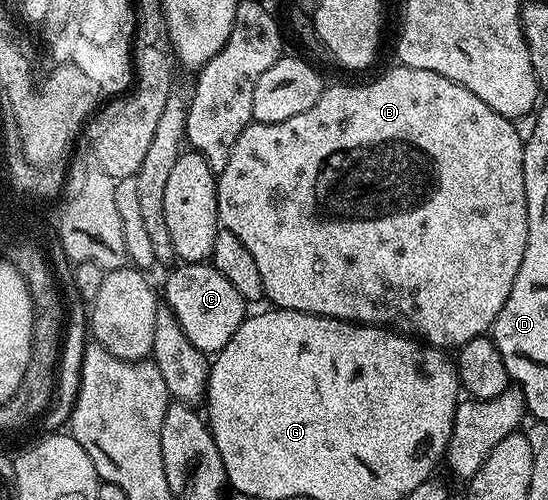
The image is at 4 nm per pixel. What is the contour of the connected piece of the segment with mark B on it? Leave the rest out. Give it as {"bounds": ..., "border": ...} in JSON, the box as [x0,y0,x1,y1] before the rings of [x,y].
{"bounds":[216,64,528,351],"border":[[[397,64],[396,69],[381,75],[377,81],[372,81],[369,85],[332,85],[329,84],[321,93],[318,103],[302,115],[294,115],[294,119],[286,119],[282,123],[262,123],[257,121],[246,127],[242,135],[238,135],[238,143],[230,151],[230,159],[226,167],[216,178],[216,198],[218,199],[218,219],[223,229],[234,231],[238,239],[242,239],[242,244],[246,246],[246,251],[250,251],[250,256],[254,258],[254,263],[258,267],[258,272],[262,275],[262,287],[264,296],[277,309],[293,309],[299,313],[309,313],[319,317],[333,317],[339,321],[355,321],[362,325],[379,325],[387,327],[393,331],[399,331],[405,335],[411,335],[427,344],[434,345],[438,349],[445,351],[459,350],[461,345],[470,343],[470,339],[485,336],[491,330],[494,319],[498,319],[498,311],[502,311],[502,303],[510,295],[510,287],[514,287],[514,275],[518,275],[518,267],[522,267],[522,255],[526,251],[526,235],[528,234],[528,208],[526,207],[526,187],[524,186],[524,141],[518,137],[518,131],[509,118],[498,115],[474,91],[466,91],[458,83],[438,75],[434,71],[422,71],[409,65]]]}

